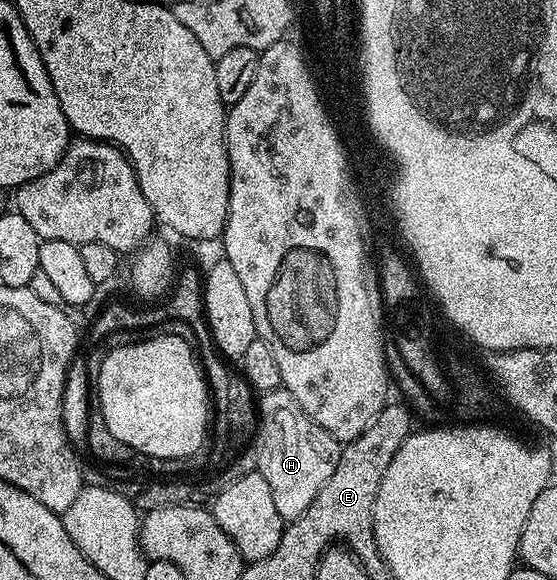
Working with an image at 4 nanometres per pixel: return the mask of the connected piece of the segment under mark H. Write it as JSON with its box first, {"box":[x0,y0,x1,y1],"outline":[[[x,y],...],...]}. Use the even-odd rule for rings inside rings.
{"box":[257,389,342,520],"outline":[[[286,389],[265,391],[257,399],[257,403],[257,473],[262,474],[264,480],[268,480],[268,488],[272,488],[272,501],[276,504],[276,512],[280,512],[283,520],[293,520],[308,512],[308,504],[316,500],[316,492],[320,492],[328,476],[336,472],[342,446],[337,438],[324,432],[320,424],[307,416],[304,408],[296,404],[296,400]]]}

